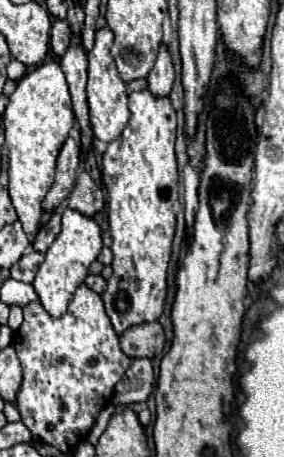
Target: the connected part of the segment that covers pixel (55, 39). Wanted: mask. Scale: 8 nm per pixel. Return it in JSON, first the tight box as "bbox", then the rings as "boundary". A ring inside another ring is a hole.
{"bbox":[51,20,71,56],"boundary":[[[55,20],[53,26],[51,26],[51,50],[57,54],[57,56],[63,56],[69,48],[69,42],[71,42],[71,30],[67,26],[65,20]]]}

